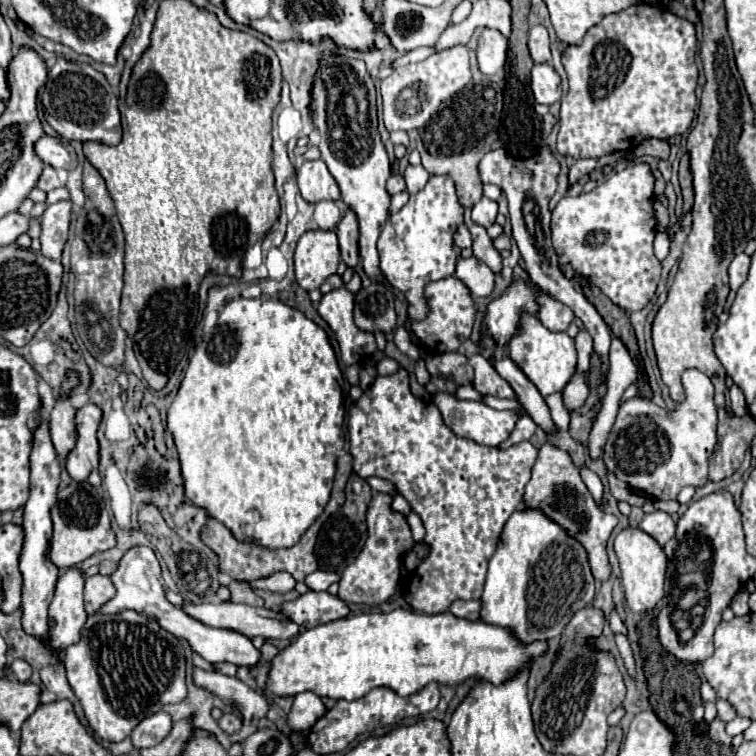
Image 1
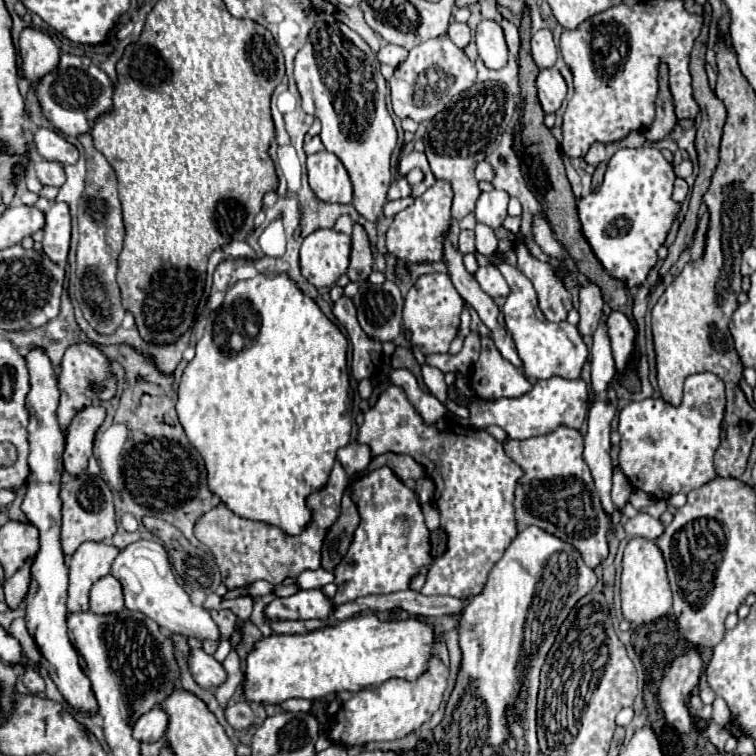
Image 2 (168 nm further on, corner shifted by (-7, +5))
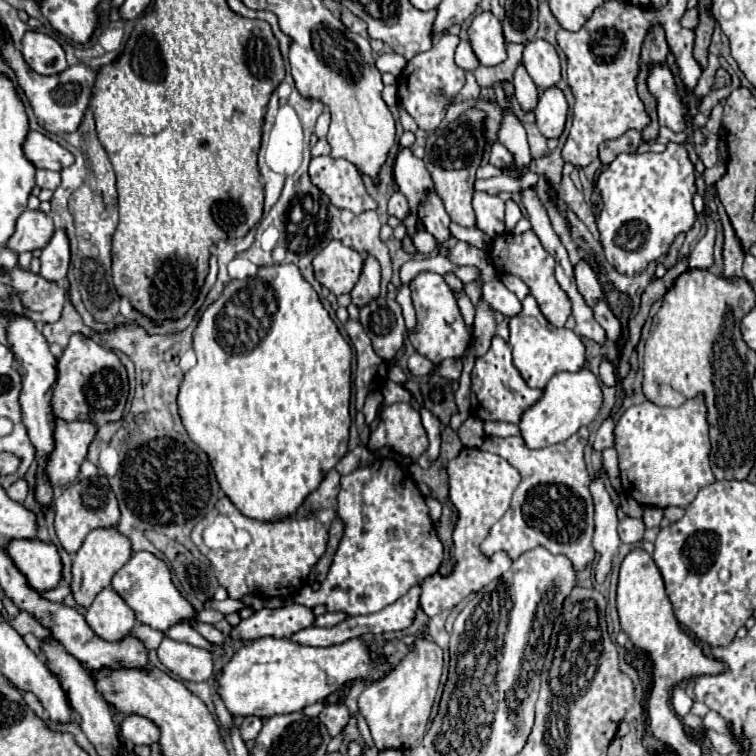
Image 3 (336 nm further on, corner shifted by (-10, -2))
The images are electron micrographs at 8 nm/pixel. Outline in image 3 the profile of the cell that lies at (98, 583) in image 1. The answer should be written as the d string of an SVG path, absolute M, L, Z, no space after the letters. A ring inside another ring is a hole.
M104 588L88 608L86 622L102 640L116 642L130 634L136 618L130 606L112 588Z

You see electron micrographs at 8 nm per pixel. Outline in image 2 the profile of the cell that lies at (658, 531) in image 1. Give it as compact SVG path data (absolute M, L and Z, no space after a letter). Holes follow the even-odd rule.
M639 513L633 519L627 519L623 525L627 537L647 537L647 539L657 539L663 531L665 525L661 523L659 517L651 517L647 513Z

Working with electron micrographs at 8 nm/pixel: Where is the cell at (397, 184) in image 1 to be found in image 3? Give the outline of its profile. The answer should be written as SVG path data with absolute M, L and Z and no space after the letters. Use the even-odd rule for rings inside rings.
M394 192L388 200L388 214L390 216L396 216L396 218L404 218L408 214L410 206L408 206L408 200L402 192Z

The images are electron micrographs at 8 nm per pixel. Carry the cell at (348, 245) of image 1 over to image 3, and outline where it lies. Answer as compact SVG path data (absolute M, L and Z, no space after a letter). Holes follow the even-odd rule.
M370 256L364 260L364 270L350 296L352 296L352 304L356 304L358 308L366 306L368 302L380 296L380 264L376 258Z

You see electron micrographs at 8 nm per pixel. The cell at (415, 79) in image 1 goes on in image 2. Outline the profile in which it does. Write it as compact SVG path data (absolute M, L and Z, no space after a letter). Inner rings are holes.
M447 35L425 41L423 45L417 45L409 51L409 57L395 69L393 77L389 79L393 111L399 119L409 117L417 123L429 121L445 109L453 95L469 89L475 83L475 77L475 63L465 55L461 47L451 43Z

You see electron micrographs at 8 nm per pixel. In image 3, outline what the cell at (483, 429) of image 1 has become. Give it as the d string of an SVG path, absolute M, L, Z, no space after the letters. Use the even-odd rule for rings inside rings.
M582 368L574 374L560 372L552 376L548 386L544 388L542 398L522 414L522 420L520 420L522 438L526 440L528 448L544 448L544 446L564 442L580 426L588 426L594 420L594 416L602 406L602 400L604 396L602 396L600 382L588 368Z

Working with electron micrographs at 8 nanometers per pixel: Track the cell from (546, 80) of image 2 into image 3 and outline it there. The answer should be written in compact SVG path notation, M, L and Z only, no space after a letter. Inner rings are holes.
M548 88L540 94L540 102L536 106L536 126L546 138L560 138L566 116L568 116L568 102L560 88Z

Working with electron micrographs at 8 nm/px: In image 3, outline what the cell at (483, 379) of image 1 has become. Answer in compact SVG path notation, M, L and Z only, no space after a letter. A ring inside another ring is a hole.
M494 336L490 350L476 360L474 370L472 370L472 388L470 388L470 404L472 404L470 412L472 412L472 416L476 416L484 422L500 420L500 422L518 424L520 416L534 402L538 402L542 394L544 394L542 390L534 390L524 382L518 368L512 364L510 346L500 336Z

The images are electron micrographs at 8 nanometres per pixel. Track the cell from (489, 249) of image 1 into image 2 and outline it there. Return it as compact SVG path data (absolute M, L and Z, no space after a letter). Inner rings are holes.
M477 223L475 227L475 247L477 247L477 253L479 255L485 255L485 257L497 257L495 261L495 267L501 271L501 275L505 277L511 293L505 301L505 307L503 307L503 315L505 315L505 325L507 325L507 331L511 333L513 337L513 343L515 343L515 349L525 365L523 373L527 377L533 377L533 379L551 379L551 377L563 377L563 379L579 379L581 375L581 369L587 361L587 347L583 343L583 337L579 335L577 327L571 325L566 320L561 323L549 323L539 305L537 305L537 295L535 295L535 289L533 285L529 283L529 279L513 265L509 265L503 257L499 257L499 249L497 249L497 237L495 237L495 231L491 227L485 227L483 223Z

